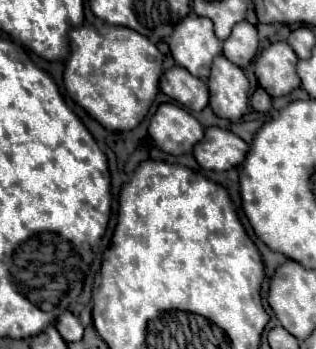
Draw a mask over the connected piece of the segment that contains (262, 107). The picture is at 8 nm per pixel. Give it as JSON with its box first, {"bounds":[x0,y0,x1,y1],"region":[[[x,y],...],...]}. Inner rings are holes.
{"bounds":[250,89,272,111],"region":[[[256,89],[254,91],[254,95],[252,95],[252,99],[250,99],[250,105],[256,109],[256,111],[268,111],[270,107],[272,107],[272,97],[264,91],[264,89]]]}

